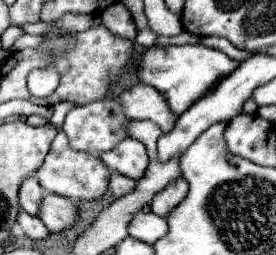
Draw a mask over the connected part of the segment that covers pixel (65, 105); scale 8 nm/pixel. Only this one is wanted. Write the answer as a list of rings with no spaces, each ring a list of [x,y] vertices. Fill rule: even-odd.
[[[64,101],[53,106],[54,113],[50,119],[50,123],[58,128],[61,128],[67,113],[71,110],[73,105],[70,102]]]

